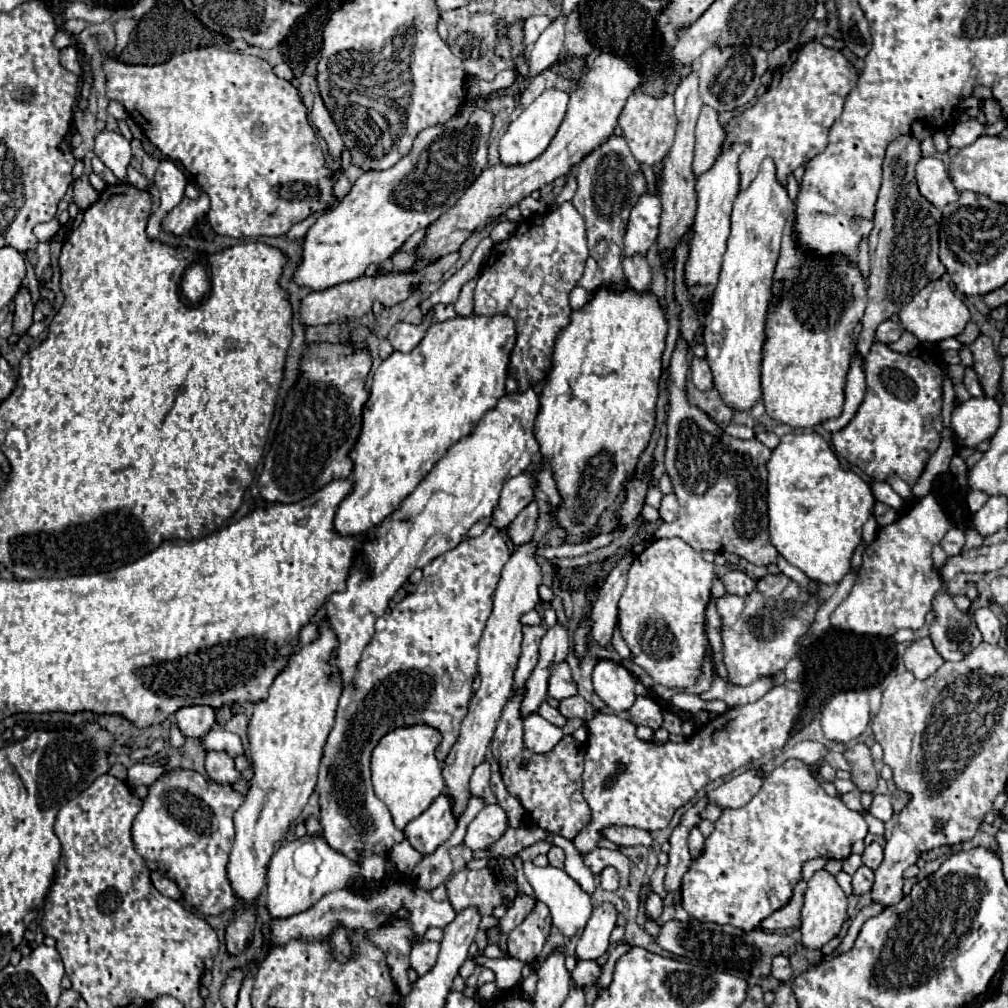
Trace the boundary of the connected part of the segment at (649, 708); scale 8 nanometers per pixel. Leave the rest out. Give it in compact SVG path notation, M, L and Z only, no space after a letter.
M638 697L634 705L628 709L628 715L636 727L644 725L644 727L650 727L652 731L658 731L664 721L660 705L650 697Z

